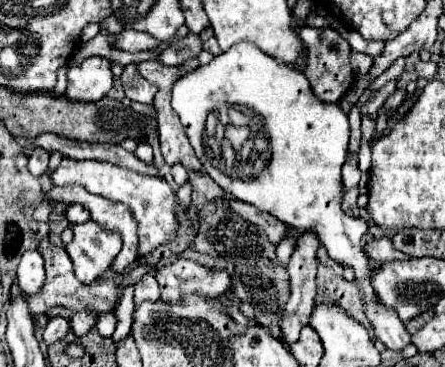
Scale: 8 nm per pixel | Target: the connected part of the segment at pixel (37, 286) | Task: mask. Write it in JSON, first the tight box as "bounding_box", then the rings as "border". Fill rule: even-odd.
{"bounding_box":[17,250,45,296],"border":[[[37,250],[25,252],[21,258],[21,264],[17,268],[17,284],[23,292],[35,296],[41,292],[45,286],[45,270],[43,270],[43,260]]]}

